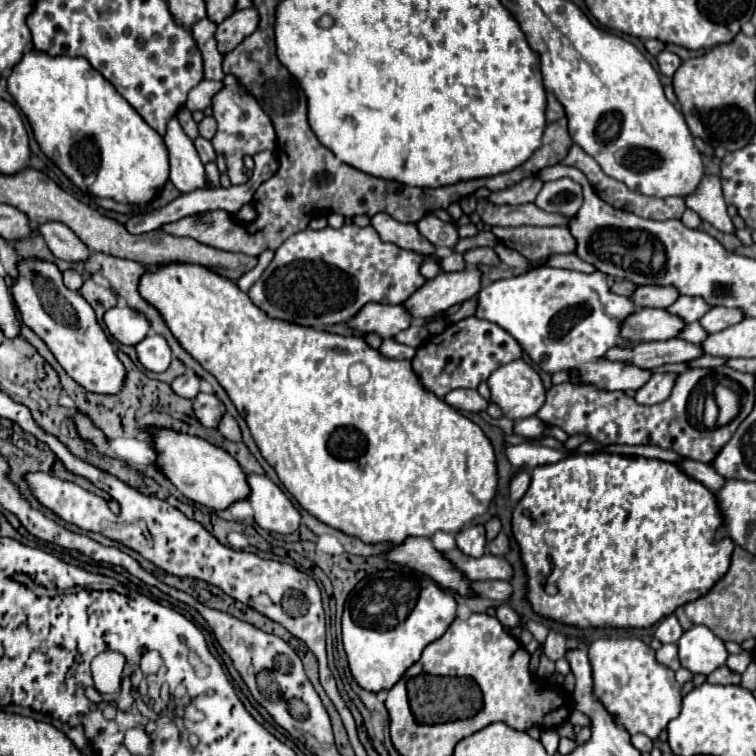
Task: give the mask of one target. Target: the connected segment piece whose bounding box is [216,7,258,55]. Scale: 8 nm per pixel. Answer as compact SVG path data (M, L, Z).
M242 9L242 11L234 11L228 19L224 19L218 29L216 29L216 43L218 43L218 51L230 53L244 37L248 37L258 23L258 15L256 9Z

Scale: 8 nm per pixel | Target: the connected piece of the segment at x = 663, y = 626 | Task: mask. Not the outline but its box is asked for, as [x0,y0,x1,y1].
[654,615,684,643]

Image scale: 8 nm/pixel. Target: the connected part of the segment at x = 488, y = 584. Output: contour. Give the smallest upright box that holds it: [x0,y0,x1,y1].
[470,581,512,601]

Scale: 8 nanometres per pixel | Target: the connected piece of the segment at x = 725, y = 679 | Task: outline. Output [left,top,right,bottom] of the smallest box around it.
[708,665,740,685]

